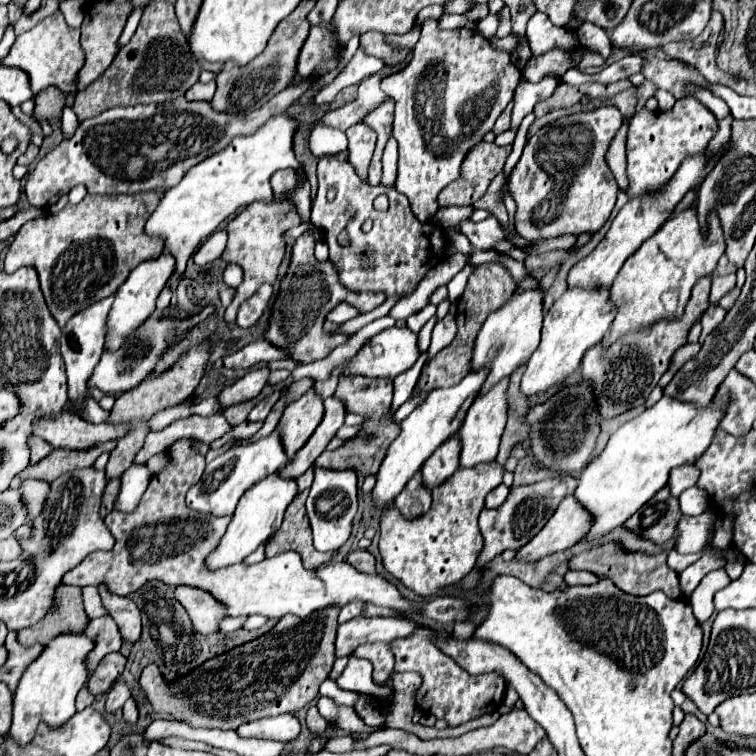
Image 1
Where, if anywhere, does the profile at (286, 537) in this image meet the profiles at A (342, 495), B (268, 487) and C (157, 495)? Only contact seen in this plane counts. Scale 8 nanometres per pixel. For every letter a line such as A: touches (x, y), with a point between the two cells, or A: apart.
A: touches (311, 528)
B: touches (282, 520)
C: touches (301, 559)

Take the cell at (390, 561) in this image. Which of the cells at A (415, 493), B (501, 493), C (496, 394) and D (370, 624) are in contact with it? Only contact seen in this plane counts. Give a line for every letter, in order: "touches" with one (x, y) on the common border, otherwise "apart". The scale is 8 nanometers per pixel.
A: touches (419, 515)
B: touches (488, 493)
C: touches (478, 465)
D: apart

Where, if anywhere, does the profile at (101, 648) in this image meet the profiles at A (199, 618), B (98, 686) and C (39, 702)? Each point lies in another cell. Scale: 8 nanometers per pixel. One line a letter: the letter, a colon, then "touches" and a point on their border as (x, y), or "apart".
A: apart
B: touches (102, 658)
C: touches (90, 650)

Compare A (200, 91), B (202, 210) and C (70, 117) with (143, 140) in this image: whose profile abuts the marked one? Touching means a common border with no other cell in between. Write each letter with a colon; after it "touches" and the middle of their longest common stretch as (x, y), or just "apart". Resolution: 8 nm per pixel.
A: touches (195, 100)
B: touches (226, 146)
C: touches (73, 133)

